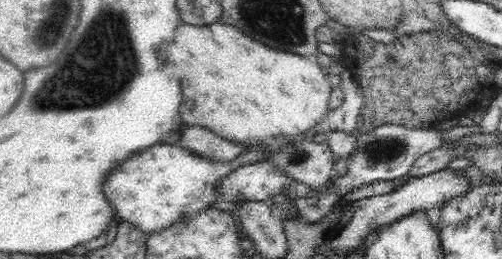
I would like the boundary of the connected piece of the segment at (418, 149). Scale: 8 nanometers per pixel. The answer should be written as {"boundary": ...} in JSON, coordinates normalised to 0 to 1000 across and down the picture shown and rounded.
{"boundary":[[[785,479],[759,483],[735,510],[715,506],[711,510],[711,564],[705,591],[695,606],[689,676],[665,687],[655,737],[645,753],[637,753],[637,761],[582,761],[582,788],[590,803],[590,826],[614,861],[629,861],[661,815],[669,776],[677,772],[685,749],[741,707],[741,699],[769,699],[801,683],[801,676],[815,668],[829,614],[863,575],[876,571],[880,544],[904,544],[904,537],[928,529],[936,514],[958,510],[962,510],[962,483],[910,486],[892,506],[873,506],[863,490],[809,498],[805,486]]]}

